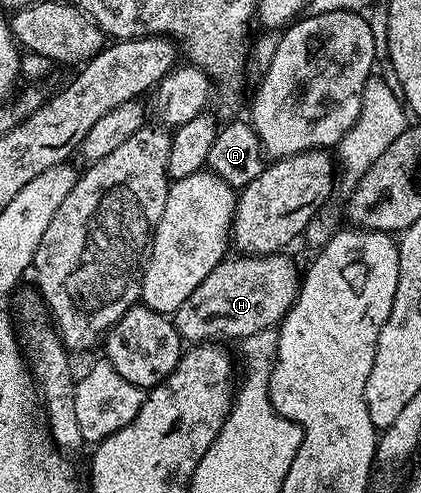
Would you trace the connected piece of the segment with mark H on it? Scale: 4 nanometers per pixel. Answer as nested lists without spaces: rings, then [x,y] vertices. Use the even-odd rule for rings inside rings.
[[[283,251],[266,255],[235,255],[235,258],[232,256],[217,263],[217,267],[201,279],[201,287],[197,287],[197,291],[193,291],[193,295],[189,295],[189,299],[185,299],[185,303],[181,303],[179,310],[173,314],[175,330],[184,342],[223,343],[226,337],[246,339],[263,329],[278,326],[283,316],[291,310],[301,284],[301,269],[287,255]]]

